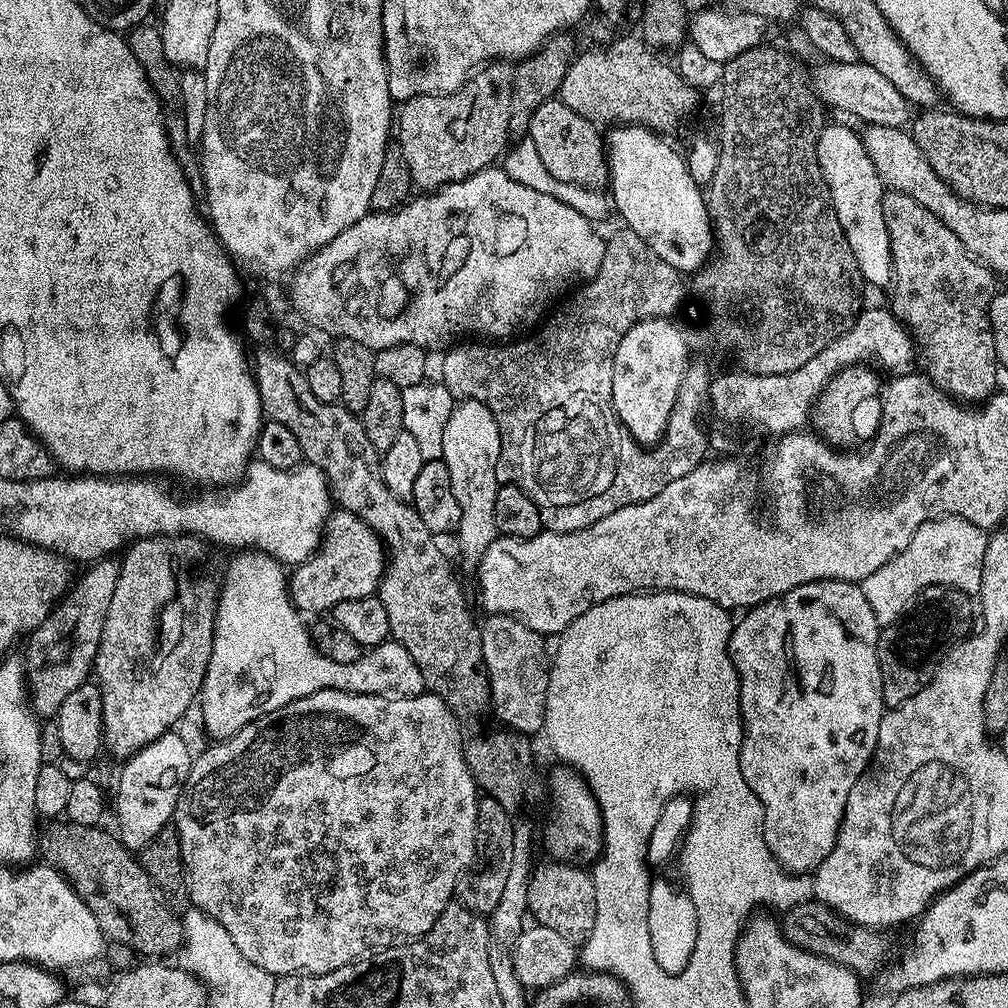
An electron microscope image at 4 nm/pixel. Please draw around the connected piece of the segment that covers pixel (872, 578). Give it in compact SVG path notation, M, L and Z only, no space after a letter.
M946 516L941 520L928 520L922 526L918 526L918 530L912 535L911 542L909 542L902 551L897 552L893 560L886 562L886 566L878 566L878 570L876 570L874 574L870 574L864 580L859 581L862 594L866 594L866 602L870 602L870 610L874 610L874 618L876 621L878 621L881 626L893 624L896 620L899 620L905 612L909 611L913 605L915 605L912 603L915 602L916 595L918 595L919 592L924 594L927 593L929 589L937 586L943 586L945 588L957 588L958 590L962 590L964 595L975 597L977 593L979 593L980 587L982 586L982 562L983 559L986 558L986 546L988 545L988 538L989 533L985 531L985 529L974 526L974 522L966 522L966 518L962 518L961 516Z

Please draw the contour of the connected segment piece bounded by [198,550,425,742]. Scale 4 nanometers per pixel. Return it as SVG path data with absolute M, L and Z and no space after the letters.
M240 550L233 556L236 557L229 562L224 576L222 572L220 599L216 602L216 637L210 650L204 685L200 687L198 697L204 728L212 735L213 741L225 740L259 716L270 714L298 698L306 698L306 694L328 690L331 686L343 692L371 696L419 696L425 691L424 679L414 658L410 658L410 650L394 639L389 638L376 648L367 649L353 664L334 662L323 656L312 641L309 625L304 625L305 617L292 605L285 565L273 556L255 550Z

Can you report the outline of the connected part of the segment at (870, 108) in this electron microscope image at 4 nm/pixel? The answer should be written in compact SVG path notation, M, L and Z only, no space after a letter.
M837 60L820 62L813 70L812 76L810 75L810 83L821 104L829 109L841 108L842 111L864 120L865 125L904 128L913 119L914 112L908 100L902 98L902 94L898 94L898 89L886 78L882 78L882 74L874 70L874 66Z

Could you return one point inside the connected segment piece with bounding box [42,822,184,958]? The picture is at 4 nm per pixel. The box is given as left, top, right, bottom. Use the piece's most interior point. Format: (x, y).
(127, 906)

